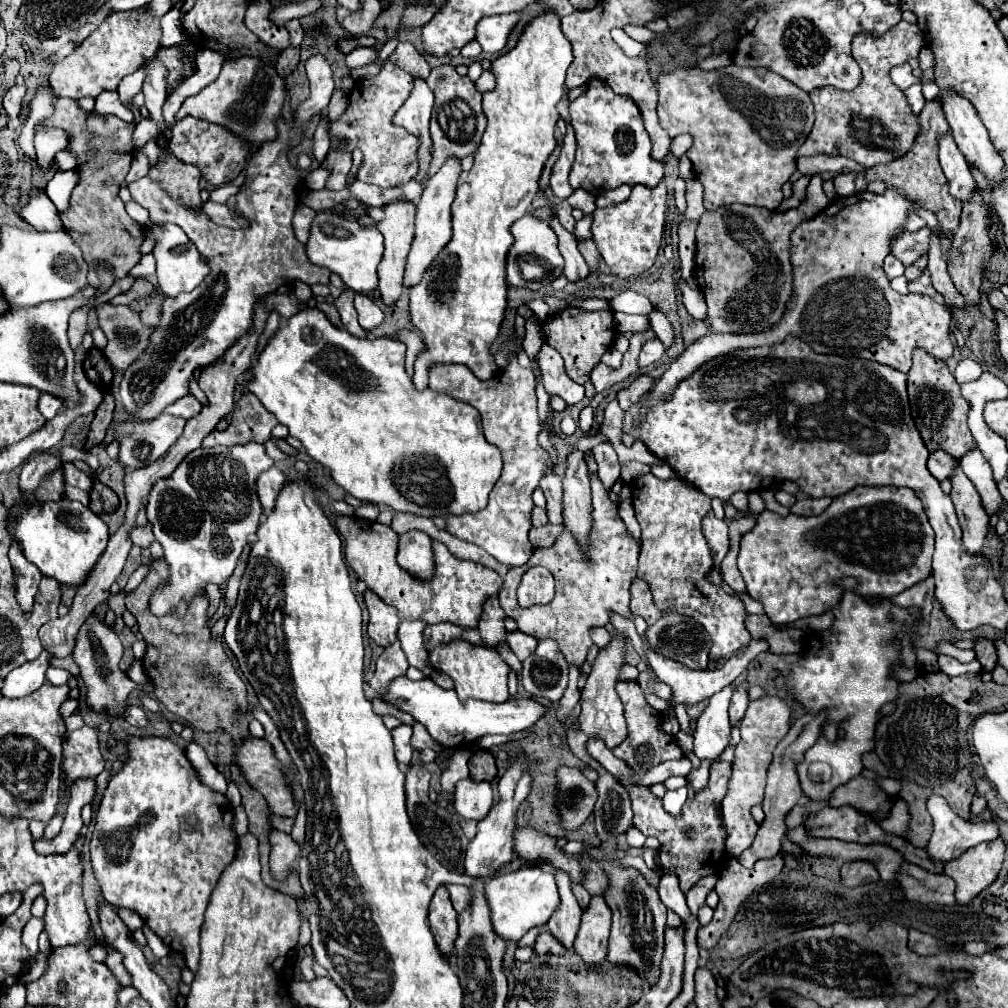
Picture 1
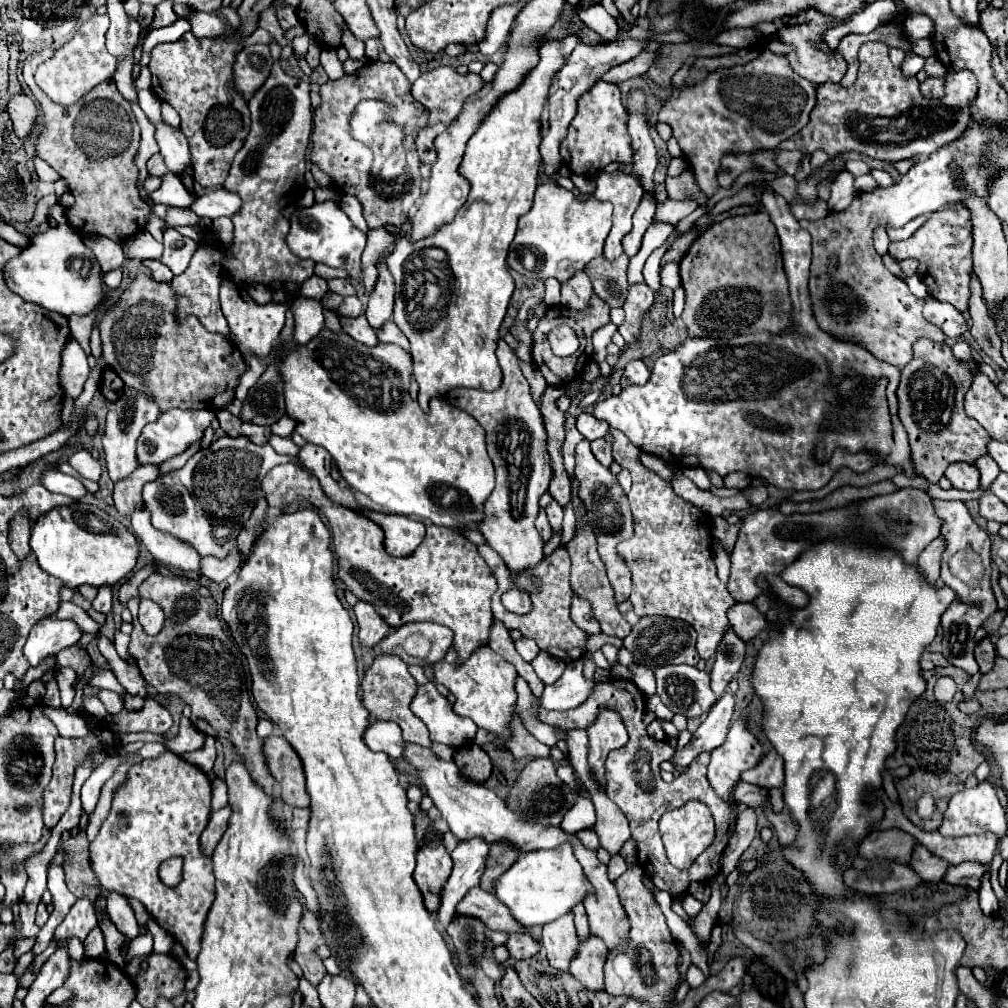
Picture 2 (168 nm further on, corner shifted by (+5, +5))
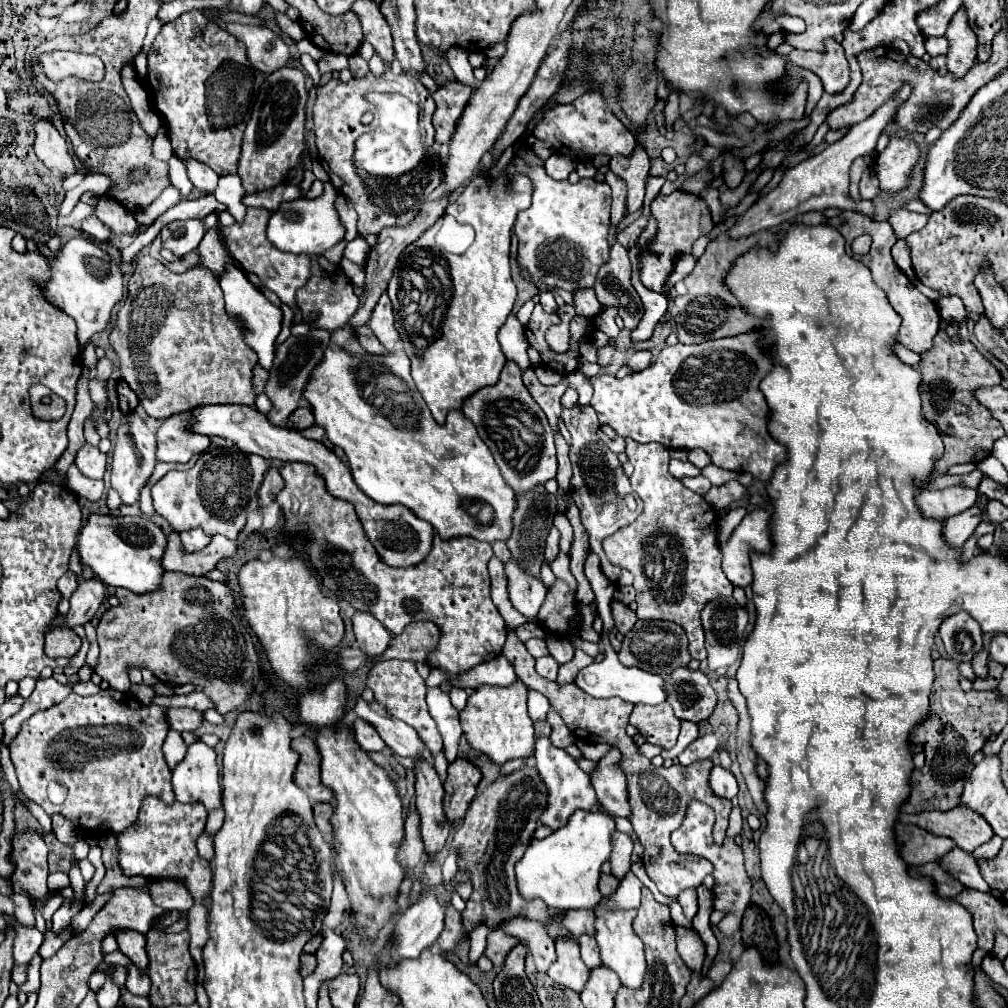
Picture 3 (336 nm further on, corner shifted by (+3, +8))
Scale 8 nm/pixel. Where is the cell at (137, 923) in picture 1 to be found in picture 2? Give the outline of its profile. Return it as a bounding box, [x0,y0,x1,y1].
[106,893,139,941]

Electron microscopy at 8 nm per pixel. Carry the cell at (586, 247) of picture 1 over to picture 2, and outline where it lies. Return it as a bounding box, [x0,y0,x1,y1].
[584,255,628,307]

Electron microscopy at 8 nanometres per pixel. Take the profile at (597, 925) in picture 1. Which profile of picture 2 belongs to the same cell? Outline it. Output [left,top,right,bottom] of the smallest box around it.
[570,935,608,989]

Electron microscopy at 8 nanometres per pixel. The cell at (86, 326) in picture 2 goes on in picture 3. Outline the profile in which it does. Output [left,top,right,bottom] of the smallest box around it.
[82,342,98,370]

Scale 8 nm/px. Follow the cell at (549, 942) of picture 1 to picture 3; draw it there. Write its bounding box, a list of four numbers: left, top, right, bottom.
[484,930,518,968]

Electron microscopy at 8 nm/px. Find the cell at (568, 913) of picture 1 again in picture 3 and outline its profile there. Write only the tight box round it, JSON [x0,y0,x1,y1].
[548,940,590,994]

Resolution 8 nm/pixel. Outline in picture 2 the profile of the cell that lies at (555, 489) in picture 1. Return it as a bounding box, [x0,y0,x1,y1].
[544,499,562,531]

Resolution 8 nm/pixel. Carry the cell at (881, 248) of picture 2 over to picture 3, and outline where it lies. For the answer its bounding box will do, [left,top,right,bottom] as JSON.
[726,84,912,238]

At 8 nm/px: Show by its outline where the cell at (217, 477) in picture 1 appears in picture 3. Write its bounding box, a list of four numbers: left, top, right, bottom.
[152,450,272,540]

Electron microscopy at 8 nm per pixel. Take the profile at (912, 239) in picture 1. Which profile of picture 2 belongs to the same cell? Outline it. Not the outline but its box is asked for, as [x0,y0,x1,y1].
[890,209,972,311]

